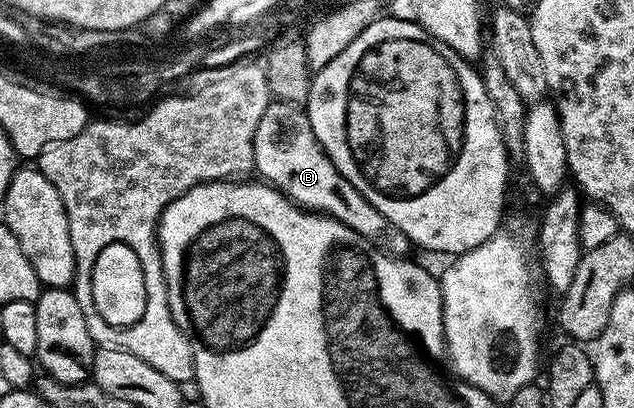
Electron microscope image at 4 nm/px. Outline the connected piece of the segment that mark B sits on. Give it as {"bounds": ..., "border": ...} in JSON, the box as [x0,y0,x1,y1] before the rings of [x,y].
{"bounds":[253,99,410,257],"border":[[[282,99],[270,102],[269,107],[259,117],[259,129],[255,129],[253,142],[253,165],[258,175],[269,186],[288,197],[292,203],[306,211],[324,213],[343,221],[355,233],[367,237],[378,247],[398,256],[405,257],[410,254],[409,239],[398,227],[391,225],[375,205],[363,198],[354,189],[351,181],[347,181],[335,169],[331,157],[319,145],[315,137],[315,129],[307,117],[304,106],[299,103],[288,103]]]}

